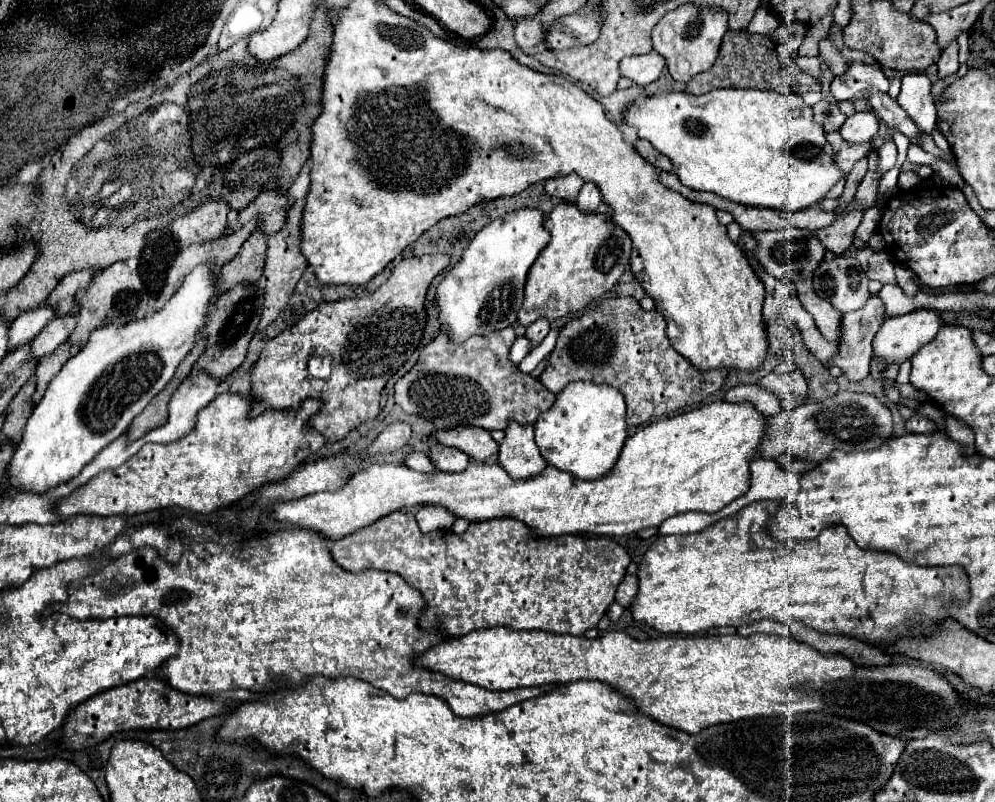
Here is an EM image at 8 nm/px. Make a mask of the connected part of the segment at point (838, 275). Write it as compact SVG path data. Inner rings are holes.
M851 255L821 261L819 269L813 275L815 293L841 313L861 309L867 303L871 297L867 283L867 273Z

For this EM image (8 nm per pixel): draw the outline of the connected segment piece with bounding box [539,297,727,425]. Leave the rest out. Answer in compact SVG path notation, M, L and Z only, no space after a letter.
M617 297L601 301L597 309L561 327L555 349L539 379L543 387L555 395L577 379L613 385L625 395L627 423L641 425L701 403L721 389L727 379L727 369L695 369L691 361L671 347L665 333L665 319L657 309L645 311L633 297Z

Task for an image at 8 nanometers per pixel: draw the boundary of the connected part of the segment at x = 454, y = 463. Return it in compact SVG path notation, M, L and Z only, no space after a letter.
M439 443L439 445L433 445L427 455L429 455L431 463L433 463L439 471L451 471L451 473L463 471L463 469L467 467L467 463L469 463L469 457L467 457L463 451L459 451L459 449L455 449L455 447L441 445L441 443Z

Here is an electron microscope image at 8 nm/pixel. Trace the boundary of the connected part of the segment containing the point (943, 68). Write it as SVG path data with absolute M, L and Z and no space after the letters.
M951 43L951 47L947 47L947 51L937 61L937 69L939 69L939 79L945 79L945 77L957 73L957 69L959 69L959 63L957 63L957 43Z

